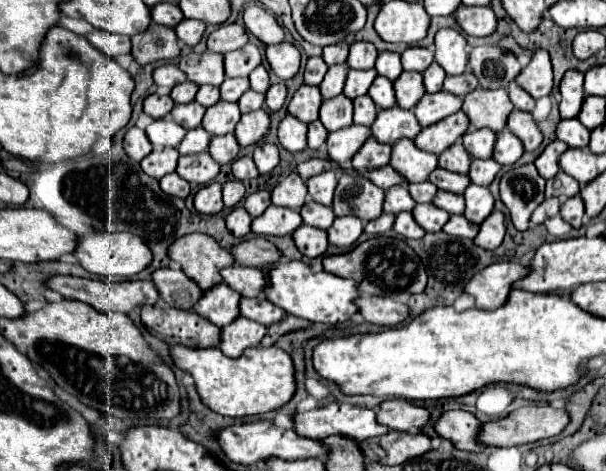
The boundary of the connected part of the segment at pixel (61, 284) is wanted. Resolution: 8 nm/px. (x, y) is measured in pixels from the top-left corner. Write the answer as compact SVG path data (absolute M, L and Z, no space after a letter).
M51 275L45 283L49 289L61 293L63 297L79 299L99 311L129 313L131 309L135 309L143 303L157 303L157 299L159 299L159 293L151 281L137 281L137 279L127 279L127 281L119 281L119 283L105 283L105 281L97 281L97 279L83 279L83 277L71 277L71 275Z

